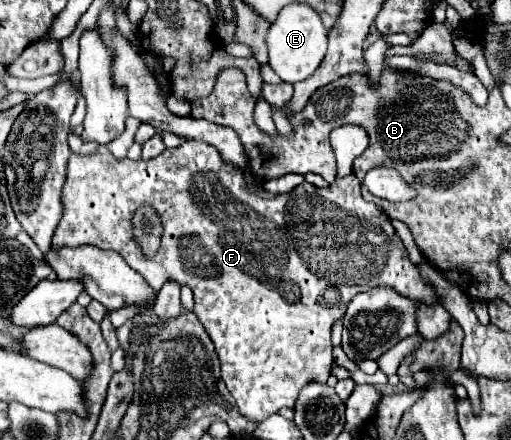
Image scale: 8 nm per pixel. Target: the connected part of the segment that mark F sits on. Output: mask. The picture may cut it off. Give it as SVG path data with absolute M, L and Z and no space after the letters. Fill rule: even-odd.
M182 144L182 146L178 146L178 148L166 148L166 150L164 150L164 152L162 152L162 154L158 154L158 156L156 156L156 158L150 158L150 160L140 160L140 162L134 162L134 164L132 164L132 166L128 166L128 158L124 158L124 160L118 160L118 158L114 158L114 156L112 156L112 152L110 152L110 150L108 150L108 148L106 148L106 146L100 146L100 148L98 148L98 150L96 150L96 152L94 152L94 154L90 154L90 156L84 156L84 154L72 154L72 156L70 156L70 162L68 162L68 176L66 176L66 184L64 184L64 190L62 190L62 204L64 204L64 216L62 216L62 220L60 220L60 224L58 224L58 228L56 228L56 232L54 232L54 238L52 238L52 246L54 246L54 248L62 248L62 246L70 246L70 248L74 248L74 246L82 246L82 244L92 244L92 246L98 246L98 248L104 248L104 250L114 250L114 252L118 252L118 254L120 254L120 256L122 256L122 258L123 258L123 259L124 259L124 260L126 260L126 262L128 262L128 264L130 264L130 266L132 266L132 268L134 268L134 270L136 270L136 272L140 272L140 274L142 274L142 276L144 276L144 280L146 280L146 282L148 282L148 284L150 284L150 286L154 286L154 290L156 290L156 292L160 292L160 288L162 288L162 286L164 286L164 284L166 284L166 282L170 282L170 280L174 280L174 282L178 282L178 284L180 284L180 286L190 286L190 288L192 288L192 292L194 292L194 302L196 302L196 306L194 306L194 314L196 314L196 316L198 316L198 318L200 318L200 320L202 320L202 324L204 324L204 328L206 328L206 332L208 332L208 334L210 334L210 338L212 338L212 342L214 342L214 346L216 346L216 350L218 350L218 358L220 358L220 364L222 364L222 380L224 380L224 382L226 382L226 388L228 388L228 390L230 390L230 394L232 394L232 396L234 396L234 400L236 400L236 404L238 404L238 408L240 408L240 412L242 412L242 414L244 414L244 416L246 416L246 418L250 418L250 420L254 420L254 422L262 422L262 420L266 420L266 418L268 418L268 416L272 416L272 414L276 414L276 412L278 412L278 410L280 410L280 408L282 408L282 406L288 406L288 408L294 408L294 402L296 402L296 396L298 396L298 392L300 392L300 390L302 390L302 388L304 388L304 386L306 386L306 384L308 384L308 382L312 382L312 380L314 380L314 382L326 382L326 380L328 380L328 376L330 376L330 366L332 366L332 344L330 344L330 328L332 328L332 322L334 322L334 320L338 320L338 318L342 318L342 316L344 316L344 312L346 312L346 306L348 306L348 304L350 304L350 300L352 300L352 298L354 298L354 296L356 296L356 294L360 294L360 292L366 292L366 290L372 290L372 288L380 288L380 286L388 286L388 288L392 288L392 290L394 290L394 292L398 292L398 294L402 294L402 296L404 296L404 298L410 298L410 299L413 299L413 300L416 300L416 301L423 301L423 302L425 302L425 303L427 303L427 304L436 304L436 303L439 303L439 304L440 304L440 300L439 300L439 298L438 298L438 297L437 297L437 296L436 296L436 294L434 294L434 290L432 290L432 288L430 288L430 286L428 286L428 284L426 284L426 282L424 282L424 280L422 280L422 278L420 278L420 274L418 274L418 268L416 268L416 266L414 266L414 264L412 264L412 262L410 262L410 260L396 260L396 258L404 258L404 256L396 256L396 248L398 248L398 246L400 246L400 242L396 242L396 240L398 240L398 238L392 238L392 224L390 224L390 218L388 218L388 214L386 214L386 212L384 212L384 210L382 210L382 208L380 208L380 206L376 206L376 204L372 204L372 202L366 202L366 200L364 200L364 198L362 198L362 194L360 194L360 182L358 182L358 178L354 178L354 174L350 174L350 176L344 176L344 178L336 178L336 182L334 182L334 184L330 184L330 186L328 186L328 188L316 188L316 186L312 186L312 184L308 184L308 182L302 182L302 184L300 184L300 186L296 186L296 188L294 188L294 190L290 190L290 192L286 192L286 194L270 194L270 192L266 192L266 190L264 190L264 188L254 188L254 186L248 186L248 184L244 184L244 182L246 182L246 178L244 178L244 172L242 172L242 170L238 170L238 168L236 168L236 166L234 166L234 164L230 164L230 162L226 162L226 160L222 160L222 156L220 156L220 152L218 152L218 150L216 150L216 148L214 148L214 146L206 146L206 144ZM141 206L142 206L142 208L144 208L144 206L150 206L150 208L154 208L154 210L156 210L156 214L158 214L158 218L160 218L160 220L162 220L162 224L164 224L164 234L162 234L162 240L160 240L160 248L158 248L158 254L156 254L156 256L154 256L154 258L144 258L144 254L142 254L142 250L140 250L140 246L138 246L138 242L136 242L136 240L134 240L134 234L132 234L132 216L134 216L134 213L135 213L135 211L136 211L136 209L138 209L138 207L139 207L139 208L140 208L140 207L141 207ZM286 284L288 284L288 288L290 288L290 286L292 286L292 284L294 284L294 286L292 286L292 288L296 288L296 290L298 290L298 294L296 294L296 292L294 292L294 294L292 294L292 292L288 292L288 290L286 290Z

